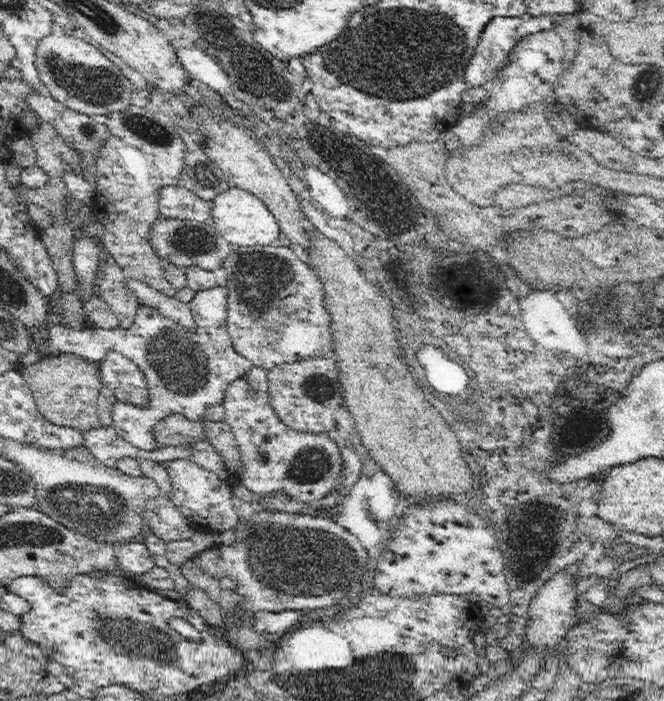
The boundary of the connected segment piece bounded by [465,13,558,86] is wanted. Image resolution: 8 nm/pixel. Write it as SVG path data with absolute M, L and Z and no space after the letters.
M524 13L521 17L504 17L494 16L486 22L486 26L483 26L478 44L476 44L476 50L469 60L469 65L465 70L467 80L471 86L487 86L490 78L494 78L496 70L502 68L502 64L506 62L506 56L510 54L510 51L514 48L514 45L522 38L532 32L538 32L540 30L551 31L555 30L555 26L558 24L558 15L544 15L538 18L533 18Z

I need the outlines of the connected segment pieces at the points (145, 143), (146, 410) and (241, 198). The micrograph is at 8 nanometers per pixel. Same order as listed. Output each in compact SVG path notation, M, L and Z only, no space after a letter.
M132 105L127 110L110 112L105 125L107 136L102 140L95 154L97 172L95 189L98 201L96 206L98 206L98 218L105 226L105 235L100 239L102 246L114 257L114 261L128 278L144 282L161 290L163 294L175 295L177 289L165 277L166 264L154 255L146 234L161 214L159 203L161 190L170 185L180 184L184 144L178 132L166 120L148 114L146 110L136 109Z
M224 284L218 286L218 288L199 291L195 298L188 303L192 311L192 317L196 321L196 328L192 332L185 325L164 318L156 309L148 307L140 309L138 316L136 316L134 323L130 327L120 327L118 330L102 330L94 326L91 330L77 332L60 326L55 321L50 321L48 338L37 342L39 352L73 353L83 358L92 359L95 362L102 360L103 347L107 347L109 350L115 351L134 362L136 367L143 373L144 381L146 381L146 402L132 404L115 397L111 414L111 428L118 434L119 438L126 440L131 446L150 452L159 448L154 432L156 432L156 425L163 418L173 414L180 414L189 421L202 420L206 408L212 406L212 404L223 404L228 385L239 378L247 376L250 374L250 370L254 368L252 361L238 354L232 339L227 334L227 297L228 292Z
M229 185L211 201L214 228L233 246L273 245L281 232L268 207L249 190Z

